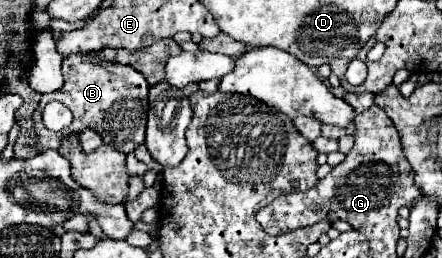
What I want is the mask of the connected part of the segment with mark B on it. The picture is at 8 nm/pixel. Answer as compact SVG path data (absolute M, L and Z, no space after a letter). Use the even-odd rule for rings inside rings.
M92 54L68 56L62 62L62 72L64 72L64 88L52 94L44 94L40 100L40 108L32 116L34 128L38 132L38 150L50 150L50 148L56 150L60 148L64 136L72 132L82 132L86 128L96 130L104 138L104 144L110 146L114 144L114 148L118 148L124 154L134 152L136 146L144 142L150 84L140 72L122 64L106 64ZM52 100L66 104L66 108L70 108L74 114L74 124L70 124L70 128L64 132L52 132L42 124L42 108Z

